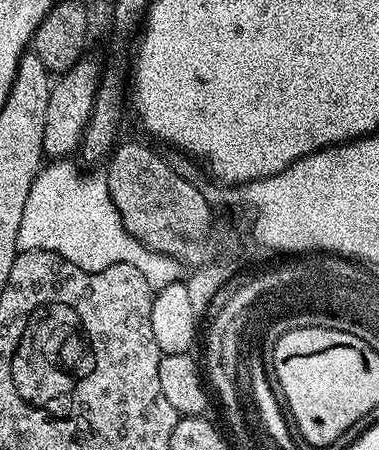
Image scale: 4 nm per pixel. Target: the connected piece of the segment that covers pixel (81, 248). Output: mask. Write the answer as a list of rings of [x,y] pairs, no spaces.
[[[54,159],[49,163],[43,164],[36,173],[34,182],[32,183],[32,189],[28,191],[28,199],[24,199],[24,215],[20,218],[20,231],[16,231],[16,243],[18,244],[19,250],[23,253],[27,253],[28,251],[52,251],[53,253],[59,253],[61,257],[68,259],[68,263],[72,263],[84,271],[92,271],[93,273],[96,271],[104,271],[104,267],[112,267],[116,263],[128,263],[132,267],[136,267],[140,271],[140,275],[144,275],[144,279],[148,279],[151,290],[154,291],[163,289],[169,285],[179,284],[183,280],[182,272],[184,272],[184,266],[182,262],[163,253],[157,253],[154,249],[149,249],[147,245],[140,243],[140,239],[132,236],[124,227],[124,223],[116,211],[116,203],[112,203],[112,195],[108,191],[108,183],[106,182],[105,176],[101,172],[81,173],[72,162],[73,160],[70,159]]]

